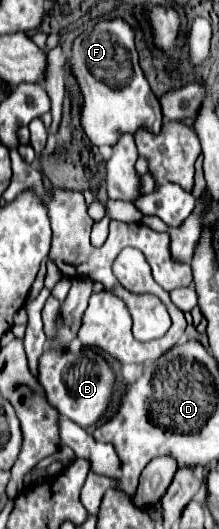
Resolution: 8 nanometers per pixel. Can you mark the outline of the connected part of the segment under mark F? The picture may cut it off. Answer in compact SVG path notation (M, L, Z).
M121 18L97 22L91 30L73 42L73 74L79 82L83 114L81 124L95 146L115 146L123 134L135 136L139 130L159 134L163 130L163 112L159 98L151 92L135 50L135 34Z

